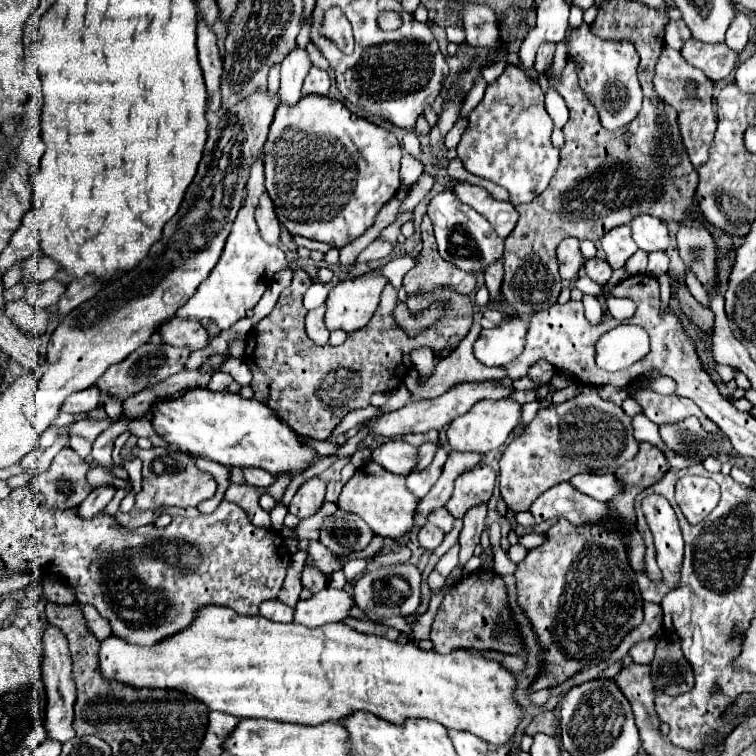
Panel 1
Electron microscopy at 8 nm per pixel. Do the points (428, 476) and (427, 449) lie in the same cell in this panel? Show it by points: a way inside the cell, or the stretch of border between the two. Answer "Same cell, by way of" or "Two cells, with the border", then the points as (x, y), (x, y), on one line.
Two cells, with the border (416, 470), (420, 471), (421, 469), (427, 468), (429, 466), (429, 463), (433, 460), (433, 457), (436, 455), (437, 449), (440, 449), (442, 447)

